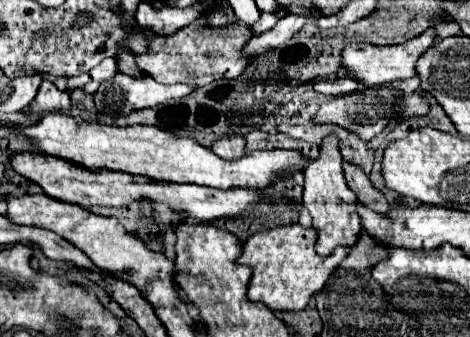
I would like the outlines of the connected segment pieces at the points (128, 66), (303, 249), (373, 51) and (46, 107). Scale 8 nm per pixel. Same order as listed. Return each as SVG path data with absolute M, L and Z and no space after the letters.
M121 49L121 51L115 55L115 59L117 59L117 65L119 65L119 71L121 71L121 73L131 75L131 77L143 77L143 71L137 69L131 51L123 51L123 49Z
M299 223L251 235L245 243L245 253L239 259L241 265L253 267L253 277L249 283L247 297L251 301L267 305L275 313L305 309L309 297L315 295L319 289L323 289L329 275L339 267L339 263L349 253L349 247L339 247L331 253L331 257L319 257L315 253L315 241L317 241L317 231L313 227L305 229Z
M427 29L423 35L409 39L401 45L387 45L387 47L377 47L377 45L369 45L369 43L353 43L347 45L347 49L343 51L343 67L347 69L347 73L355 79L359 79L365 85L383 85L383 83L393 83L393 81L403 81L409 79L413 75L417 75L417 61L419 57L435 45L435 31Z
M43 81L35 101L29 105L29 115L31 117L41 117L43 113L53 113L53 111L63 111L65 113L69 109L71 109L69 95L61 89L57 89L51 81Z

